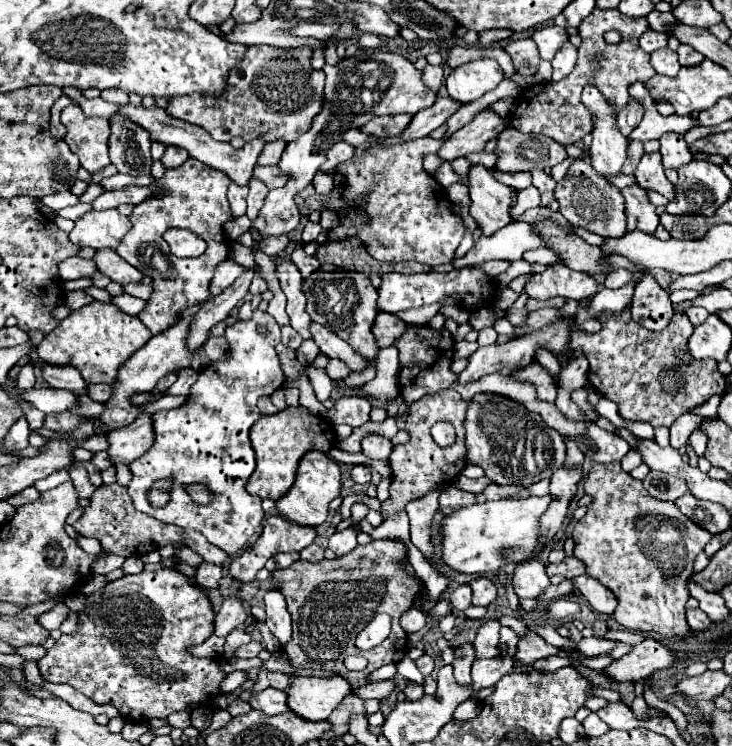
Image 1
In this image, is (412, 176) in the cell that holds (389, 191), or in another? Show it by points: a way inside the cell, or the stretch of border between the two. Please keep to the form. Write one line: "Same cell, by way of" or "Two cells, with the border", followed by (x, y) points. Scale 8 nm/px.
Same cell, by way of (411, 178)

